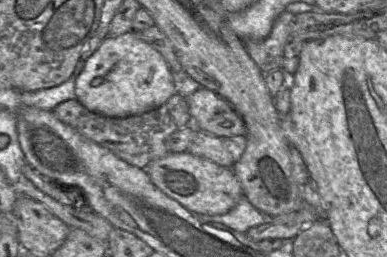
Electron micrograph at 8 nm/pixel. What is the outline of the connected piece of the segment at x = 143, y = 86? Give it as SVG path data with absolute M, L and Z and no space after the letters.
M131 30L107 37L85 61L75 81L75 94L88 110L109 117L140 115L165 104L175 94L173 74L162 55Z

